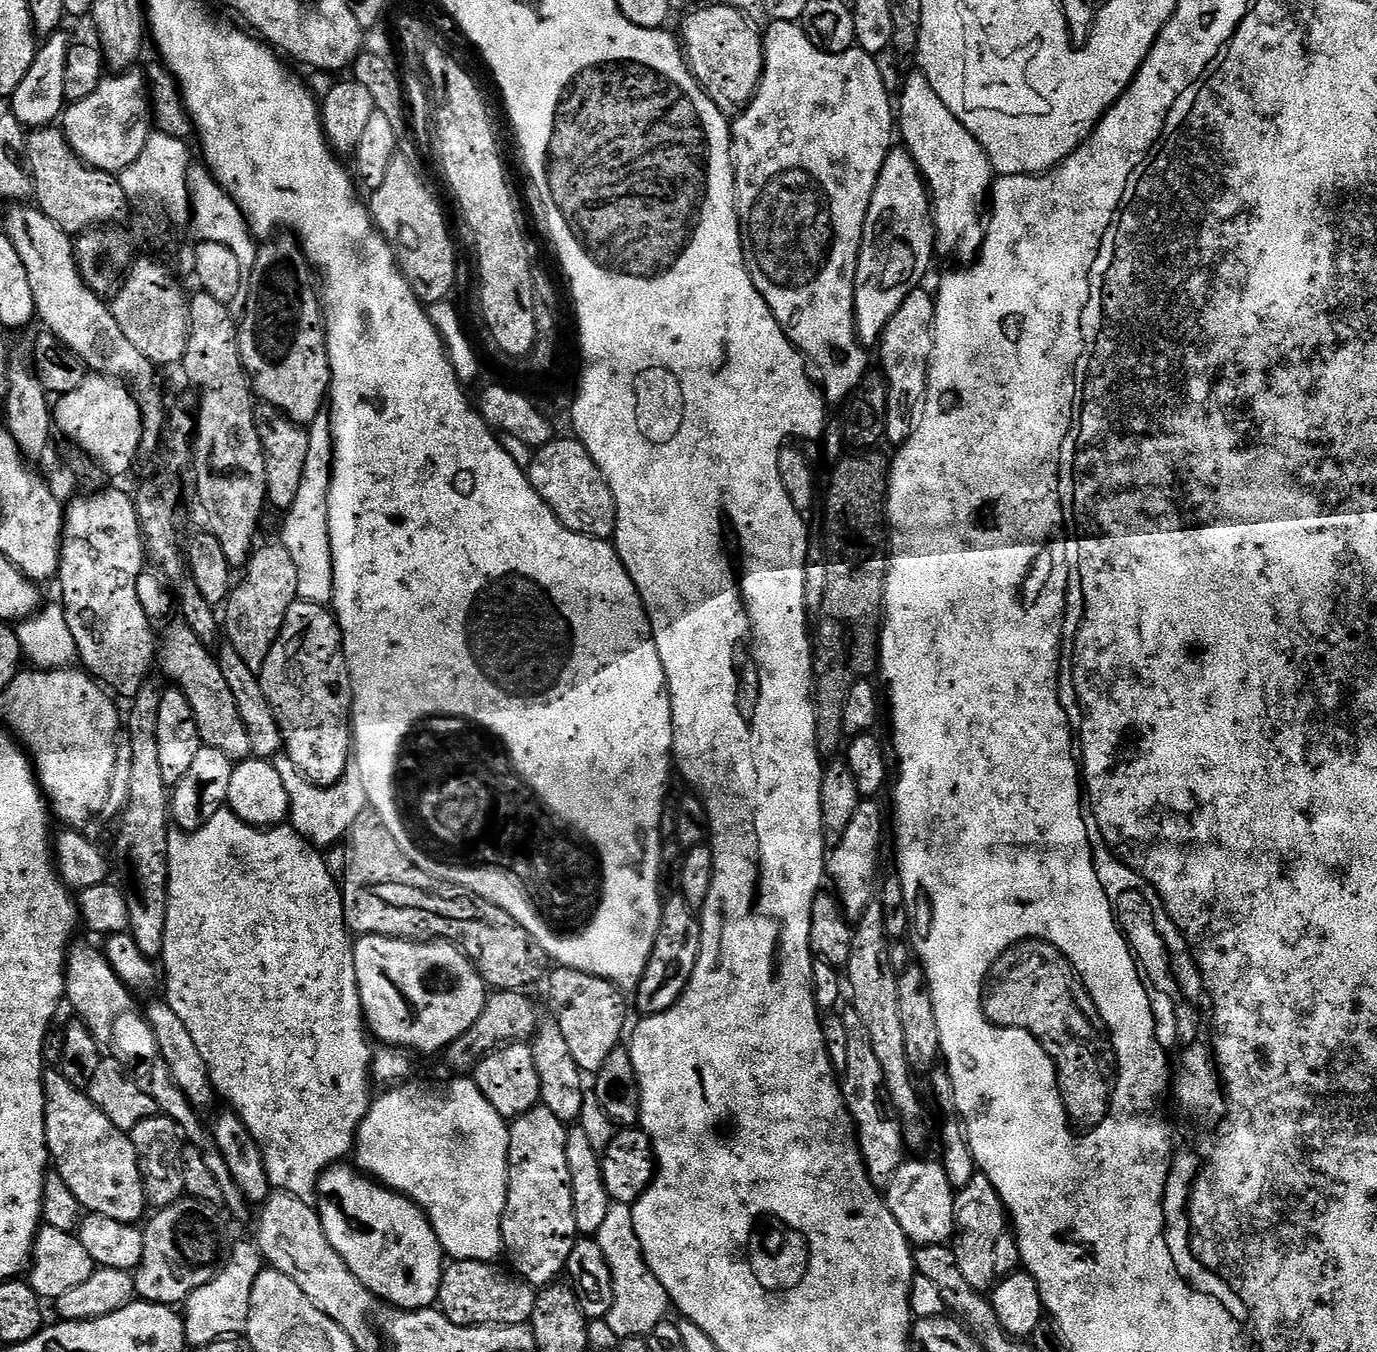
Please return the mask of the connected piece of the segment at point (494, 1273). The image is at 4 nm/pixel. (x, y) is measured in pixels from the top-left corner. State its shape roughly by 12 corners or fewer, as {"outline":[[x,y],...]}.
{"outline":[[484,1260],[451,1261],[437,1305],[455,1325],[532,1319],[529,1282]]}

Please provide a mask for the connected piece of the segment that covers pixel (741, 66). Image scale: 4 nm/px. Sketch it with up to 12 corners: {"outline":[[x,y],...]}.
{"outline":[[722,2],[684,20],[687,66],[729,118],[764,73],[753,21]]}

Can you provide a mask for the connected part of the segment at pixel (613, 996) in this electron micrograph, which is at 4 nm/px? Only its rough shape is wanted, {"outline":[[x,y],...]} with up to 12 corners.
{"outline":[[573,968],[547,973],[551,1019],[581,1072],[626,1036],[625,993]]}

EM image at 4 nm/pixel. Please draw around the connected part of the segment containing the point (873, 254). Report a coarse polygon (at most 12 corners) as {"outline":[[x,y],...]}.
{"outline":[[888,153],[858,254],[856,334],[886,322],[936,255],[928,185]]}

